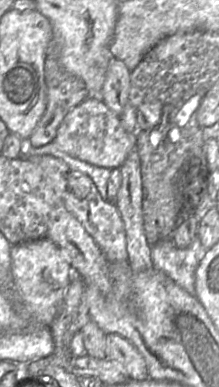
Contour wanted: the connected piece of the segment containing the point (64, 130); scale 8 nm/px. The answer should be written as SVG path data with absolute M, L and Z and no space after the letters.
M88 97L64 117L53 140L57 148L77 159L98 167L119 168L136 148L136 133L127 132L119 115L110 110L100 97Z

